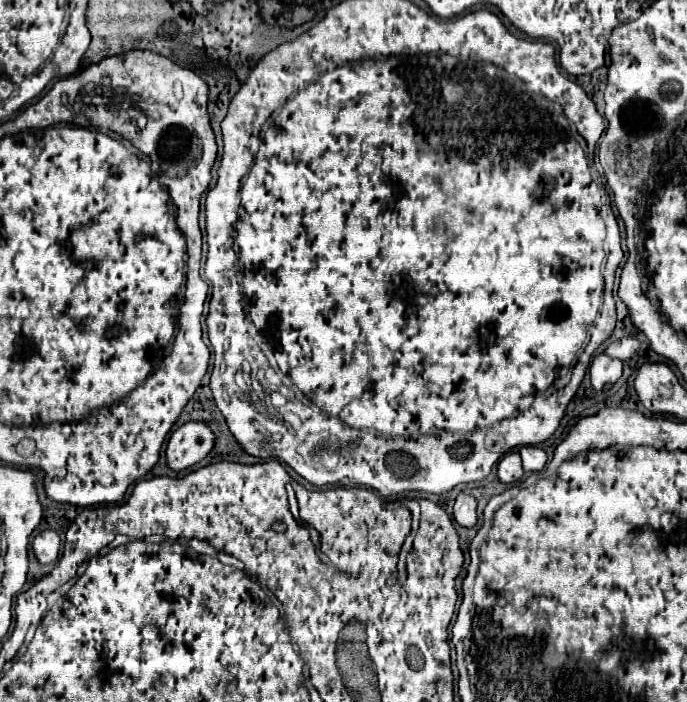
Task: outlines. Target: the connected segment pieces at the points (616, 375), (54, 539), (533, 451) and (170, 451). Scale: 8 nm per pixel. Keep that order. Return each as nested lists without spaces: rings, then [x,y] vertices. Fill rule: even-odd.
[[[596,355],[590,365],[590,381],[596,391],[602,391],[614,385],[622,375],[622,361],[612,359],[608,355]]]
[[[52,529],[42,531],[40,535],[36,535],[36,539],[32,543],[32,549],[34,549],[36,559],[42,565],[54,563],[58,559],[58,553],[60,553],[60,537],[58,537],[58,533],[52,531]]]
[[[522,447],[520,457],[526,471],[542,471],[546,465],[546,453],[538,447]]]
[[[186,423],[178,427],[166,447],[166,465],[172,471],[184,471],[202,461],[214,447],[214,435],[204,423]]]

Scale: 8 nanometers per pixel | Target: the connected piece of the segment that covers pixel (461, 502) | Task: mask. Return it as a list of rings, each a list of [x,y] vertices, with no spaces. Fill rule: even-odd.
[[[460,493],[454,503],[454,519],[462,527],[474,527],[478,523],[478,513],[476,513],[476,499],[468,493]]]

